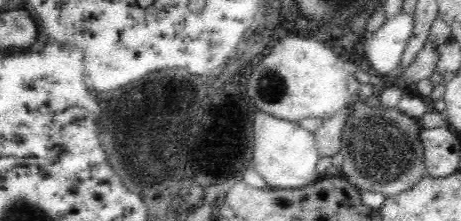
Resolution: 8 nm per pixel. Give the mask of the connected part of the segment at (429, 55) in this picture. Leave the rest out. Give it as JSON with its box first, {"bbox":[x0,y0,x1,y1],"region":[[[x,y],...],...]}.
{"bbox":[395,40,440,87],"region":[[[429,40],[426,41],[418,55],[414,57],[414,61],[406,65],[402,77],[396,81],[395,85],[407,87],[410,83],[417,83],[420,79],[429,78],[436,69],[438,59],[440,59],[438,46]]]}

